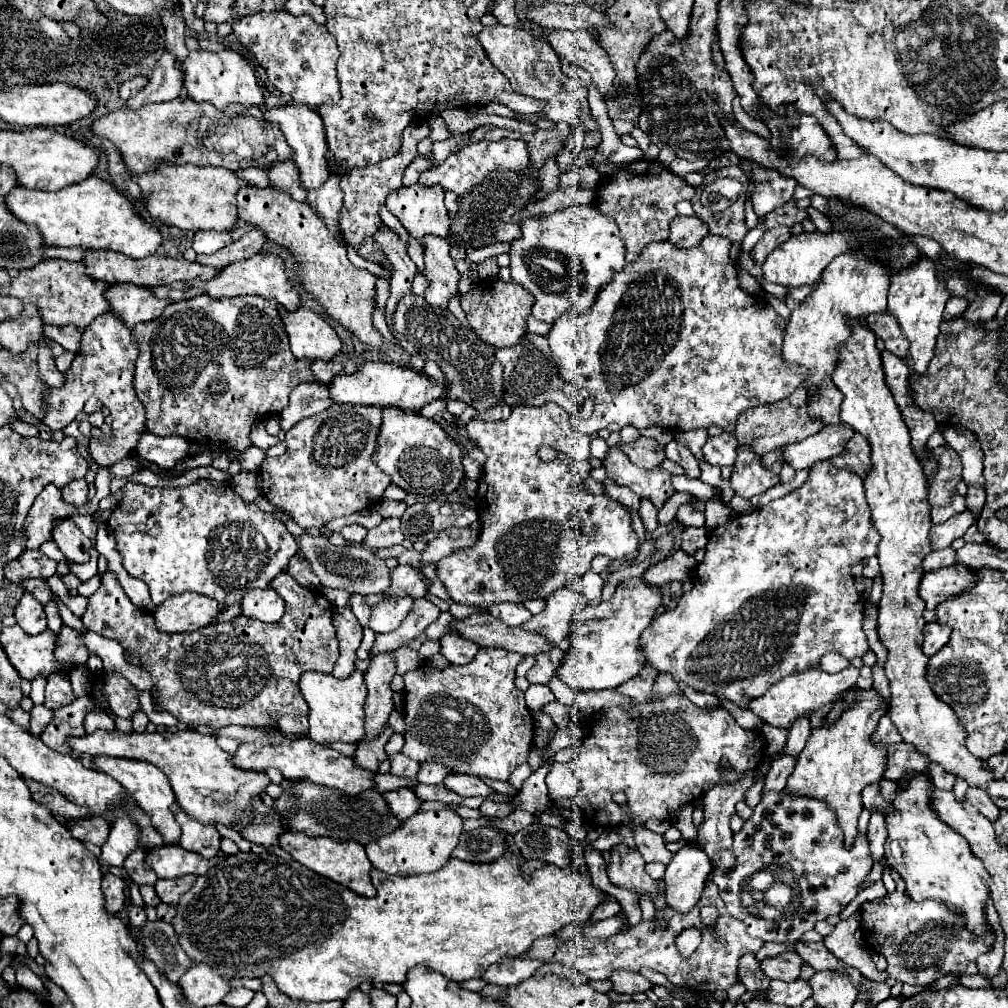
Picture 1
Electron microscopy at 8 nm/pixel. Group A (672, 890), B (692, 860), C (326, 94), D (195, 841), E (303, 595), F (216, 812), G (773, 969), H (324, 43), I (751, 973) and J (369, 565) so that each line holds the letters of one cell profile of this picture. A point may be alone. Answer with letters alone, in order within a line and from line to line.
A B
C H
D
E
F
G
I
J

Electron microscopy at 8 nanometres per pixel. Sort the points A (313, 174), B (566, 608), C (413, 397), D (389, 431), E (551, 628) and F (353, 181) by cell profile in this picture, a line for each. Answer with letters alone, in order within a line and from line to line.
A
B E
C
D
F

